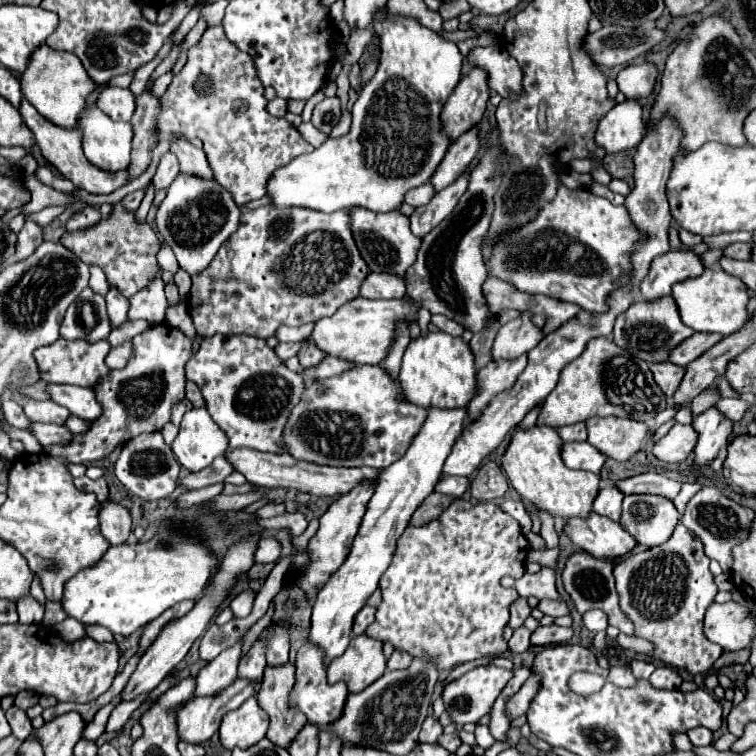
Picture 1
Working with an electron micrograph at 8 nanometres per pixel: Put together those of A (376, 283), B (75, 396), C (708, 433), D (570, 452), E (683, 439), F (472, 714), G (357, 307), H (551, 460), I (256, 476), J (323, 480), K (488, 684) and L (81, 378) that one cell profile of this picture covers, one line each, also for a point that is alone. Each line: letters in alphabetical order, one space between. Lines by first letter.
A
B
C
D
E
F K
G
H
I J
L

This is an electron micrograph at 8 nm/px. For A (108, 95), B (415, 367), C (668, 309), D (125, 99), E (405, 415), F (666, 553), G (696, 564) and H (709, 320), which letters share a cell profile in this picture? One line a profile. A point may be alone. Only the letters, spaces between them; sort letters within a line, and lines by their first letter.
A D
B
C
E
F G
H

